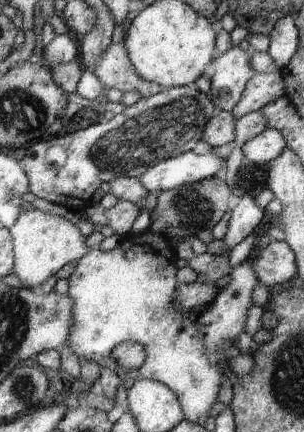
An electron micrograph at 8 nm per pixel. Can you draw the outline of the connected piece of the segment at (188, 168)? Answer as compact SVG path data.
M186 151L182 155L170 157L166 161L148 167L136 179L148 193L156 195L160 191L170 191L186 183L198 183L216 175L222 177L224 169L226 169L226 159L218 157L214 151L208 151L204 155Z

